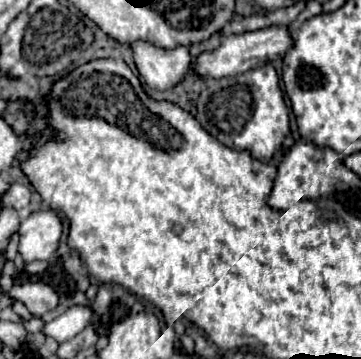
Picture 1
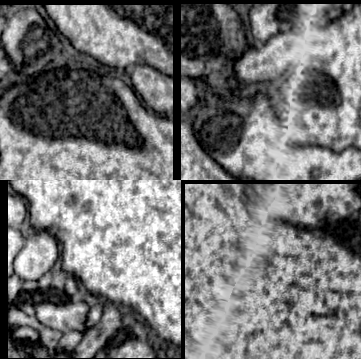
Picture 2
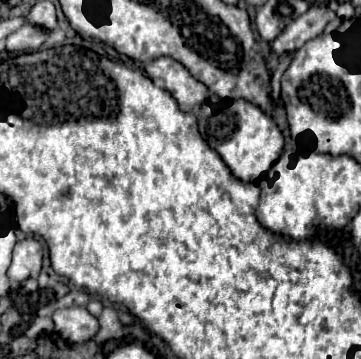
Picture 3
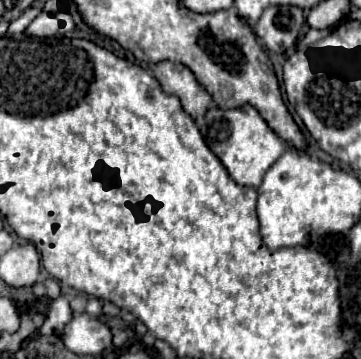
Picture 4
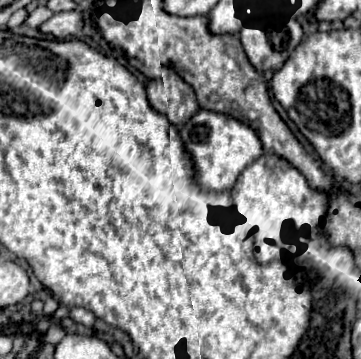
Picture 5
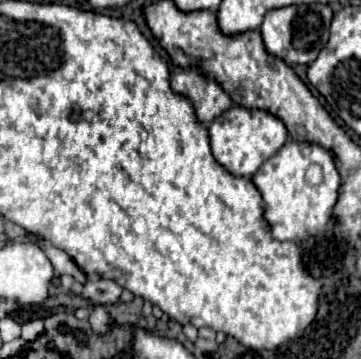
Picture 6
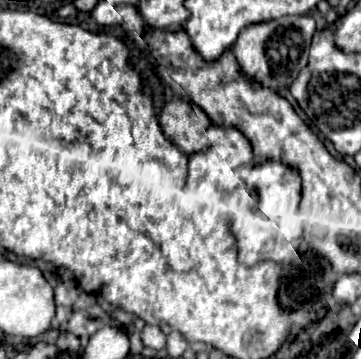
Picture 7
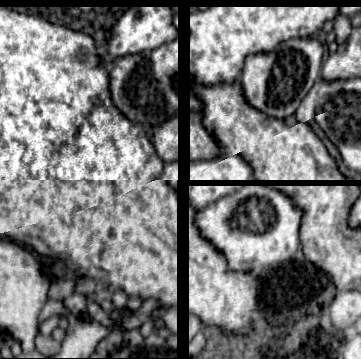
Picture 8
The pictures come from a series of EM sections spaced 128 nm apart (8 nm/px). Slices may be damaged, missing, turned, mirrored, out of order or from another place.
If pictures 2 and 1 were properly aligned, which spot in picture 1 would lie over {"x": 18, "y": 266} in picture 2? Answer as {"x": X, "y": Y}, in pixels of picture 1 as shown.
{"x": 15, "y": 252}

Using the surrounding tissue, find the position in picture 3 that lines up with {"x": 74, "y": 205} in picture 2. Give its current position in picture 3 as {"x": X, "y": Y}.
{"x": 68, "y": 201}

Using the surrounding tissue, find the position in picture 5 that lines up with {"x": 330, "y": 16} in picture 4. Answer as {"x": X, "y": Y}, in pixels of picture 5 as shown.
{"x": 319, "y": 20}

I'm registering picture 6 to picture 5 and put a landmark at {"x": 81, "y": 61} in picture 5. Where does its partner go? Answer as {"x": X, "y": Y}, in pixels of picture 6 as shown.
{"x": 103, "y": 39}

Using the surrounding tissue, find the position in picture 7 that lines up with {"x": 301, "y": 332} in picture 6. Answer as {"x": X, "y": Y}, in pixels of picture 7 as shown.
{"x": 294, "y": 356}

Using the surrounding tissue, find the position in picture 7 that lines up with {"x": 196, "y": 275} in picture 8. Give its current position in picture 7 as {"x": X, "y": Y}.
{"x": 199, "y": 281}

